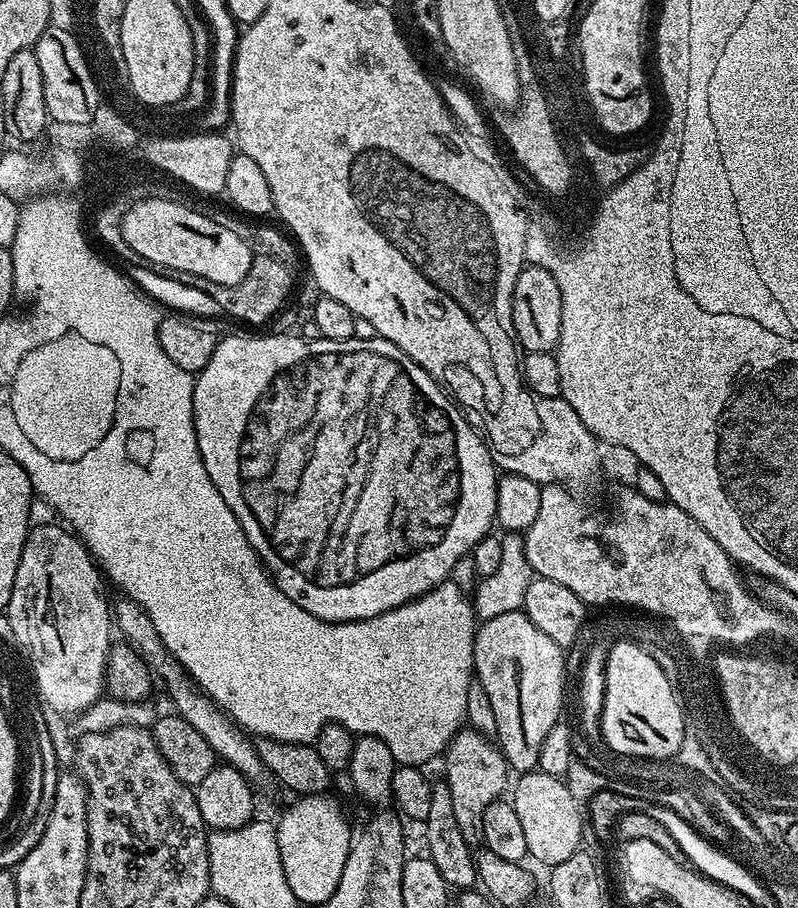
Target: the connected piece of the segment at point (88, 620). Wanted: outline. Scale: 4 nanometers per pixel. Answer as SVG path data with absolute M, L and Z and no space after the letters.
M40 524L31 529L26 538L26 542L22 546L22 558L18 562L18 574L14 574L14 590L10 594L10 602L6 609L6 615L10 622L10 627L14 630L14 640L17 645L28 655L30 663L30 671L36 679L36 689L39 692L39 699L43 701L49 709L53 708L56 712L72 712L79 714L85 708L91 706L96 700L101 699L106 692L106 677L108 674L108 653L114 647L114 639L112 640L112 632L114 636L114 616L110 611L110 600L104 597L105 577L102 575L101 569L98 567L93 555L88 548L80 540L79 536L73 534L67 527L56 524Z

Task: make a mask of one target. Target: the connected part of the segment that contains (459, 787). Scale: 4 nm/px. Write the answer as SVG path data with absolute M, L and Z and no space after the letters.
M471 730L456 733L446 749L447 756L448 761L444 764L445 770L448 771L446 783L450 790L450 802L454 802L454 818L458 822L458 830L462 830L462 838L466 838L469 846L483 845L482 817L486 814L486 806L505 795L509 787L509 766L504 761L499 747L489 737Z

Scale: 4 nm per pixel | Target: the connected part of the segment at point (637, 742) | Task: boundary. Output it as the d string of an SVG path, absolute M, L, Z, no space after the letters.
M620 639L609 650L605 662L604 709L601 712L600 730L604 740L619 756L639 758L641 761L667 761L675 757L684 740L686 713L681 697L666 671L643 643Z

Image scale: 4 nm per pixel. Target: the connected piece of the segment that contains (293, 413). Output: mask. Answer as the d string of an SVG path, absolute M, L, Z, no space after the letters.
M293 334L293 336L228 336L225 340L223 337L217 343L210 362L206 362L204 369L195 377L192 385L192 413L194 414L194 426L198 438L198 450L202 454L202 462L206 466L206 474L210 474L210 482L214 482L218 494L222 494L222 498L226 498L226 506L230 506L230 510L234 510L234 514L238 518L250 546L254 546L254 550L260 555L264 567L268 569L272 579L276 581L276 585L282 590L282 594L286 594L286 598L290 598L290 602L298 602L298 606L302 606L302 610L306 610L306 614L314 614L314 618L322 618L331 624L345 624L351 620L374 618L378 614L390 611L392 608L408 604L411 600L416 600L419 596L424 596L433 588L445 583L451 577L452 567L455 562L463 555L471 553L472 549L476 547L476 543L493 531L494 521L496 520L498 469L496 463L492 461L492 452L486 443L485 437L468 423L467 415L457 407L447 391L436 383L434 377L426 374L426 370L422 370L422 366L415 364L405 352L398 350L398 346L394 346L394 342L389 340L379 338L375 340L357 340L353 338L342 342L334 342L333 340L321 339L304 340L299 334Z

